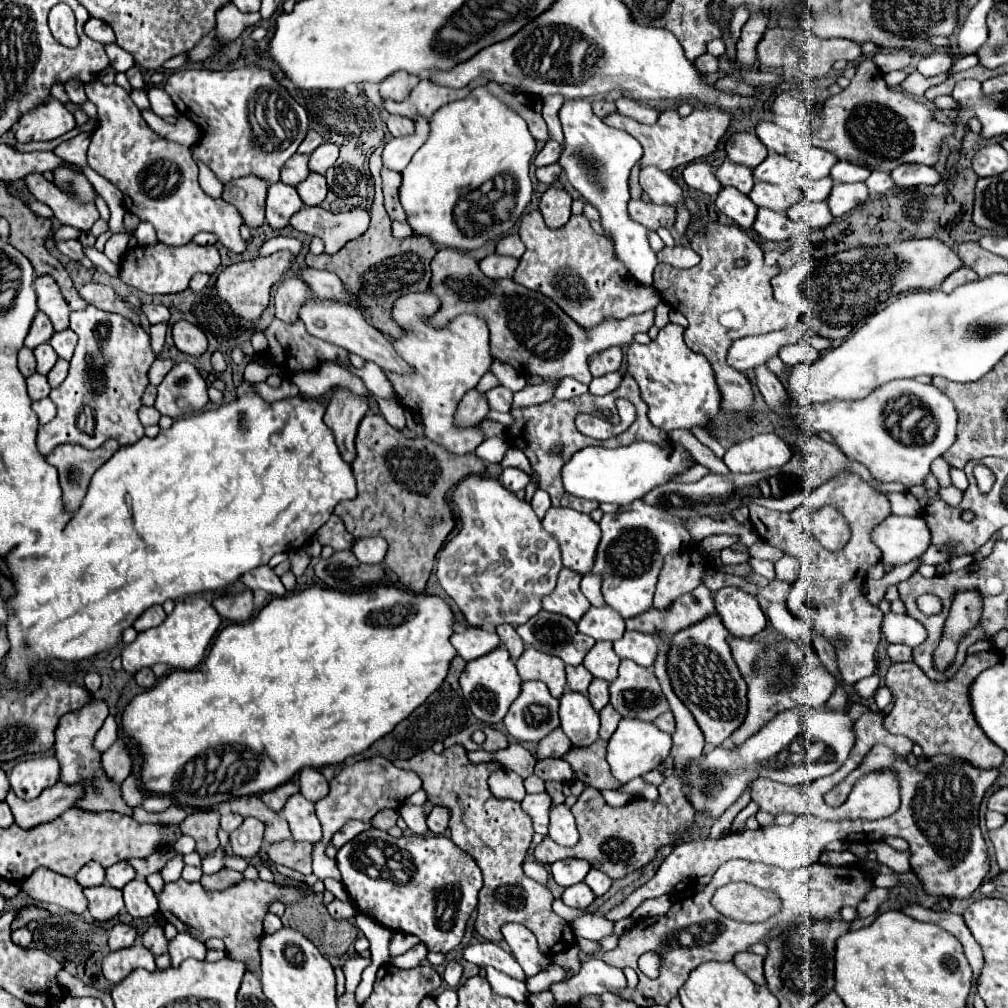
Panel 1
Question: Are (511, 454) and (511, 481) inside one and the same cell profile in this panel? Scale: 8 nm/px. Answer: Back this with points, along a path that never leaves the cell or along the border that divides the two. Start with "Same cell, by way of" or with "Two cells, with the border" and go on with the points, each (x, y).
Two cells, with the border (504, 468), (513, 467), (516, 469), (521, 469), (522, 471), (524, 471), (524, 473), (527, 473), (532, 479)

